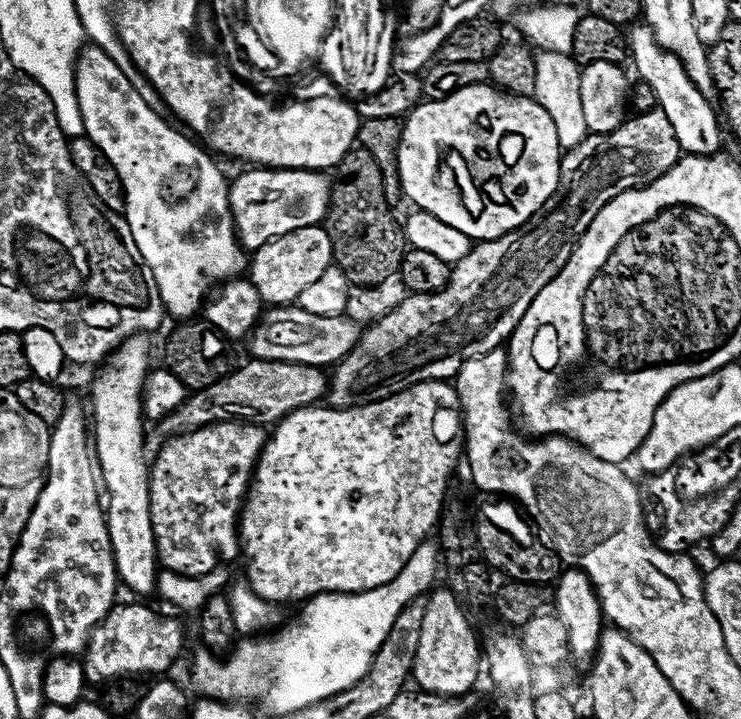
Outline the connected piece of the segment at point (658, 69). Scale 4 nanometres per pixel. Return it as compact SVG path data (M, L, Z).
M640 24L629 33L630 56L641 80L653 94L653 99L670 119L678 138L681 151L689 155L713 155L721 148L720 130L711 101L697 89L686 74L683 63L673 53L665 50L657 42L653 31Z

